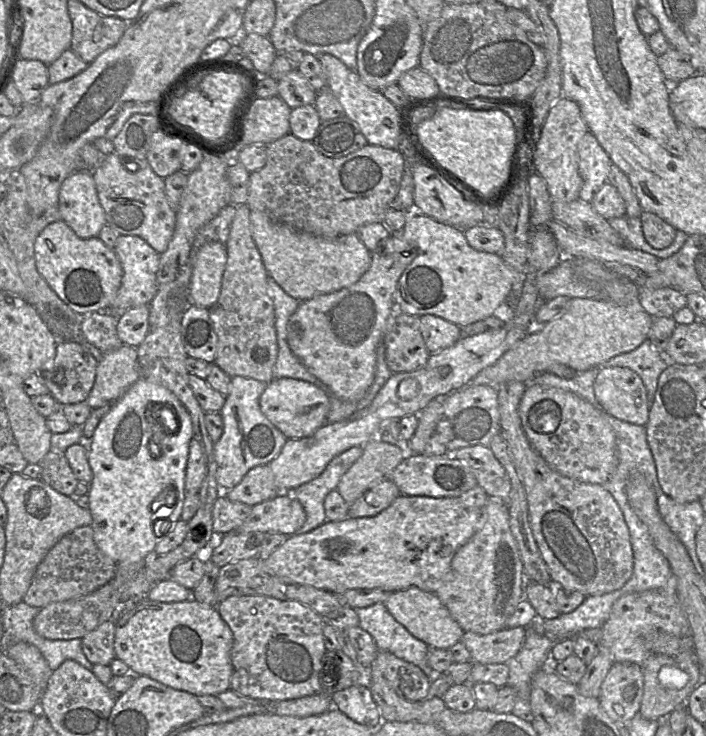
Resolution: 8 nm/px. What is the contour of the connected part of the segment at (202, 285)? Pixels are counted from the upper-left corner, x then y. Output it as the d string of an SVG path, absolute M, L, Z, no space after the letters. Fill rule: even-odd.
M209 241L196 251L193 251L192 246L189 261L192 265L190 301L194 305L209 309L220 295L227 261L226 245L218 241Z

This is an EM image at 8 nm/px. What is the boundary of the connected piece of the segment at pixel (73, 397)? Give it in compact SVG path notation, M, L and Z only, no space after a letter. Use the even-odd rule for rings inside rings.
M58 342L56 354L49 365L38 373L43 377L49 394L61 405L86 401L94 385L98 361L77 342Z

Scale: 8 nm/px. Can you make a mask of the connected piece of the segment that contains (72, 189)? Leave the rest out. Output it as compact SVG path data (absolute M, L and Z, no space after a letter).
M80 169L61 184L58 196L61 220L82 239L98 237L106 225L92 171Z

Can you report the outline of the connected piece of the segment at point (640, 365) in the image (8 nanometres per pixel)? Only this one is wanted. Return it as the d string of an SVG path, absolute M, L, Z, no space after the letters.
M646 339L635 350L613 357L603 367L624 367L637 373L644 383L651 406L659 376L668 367L669 362L651 340Z

